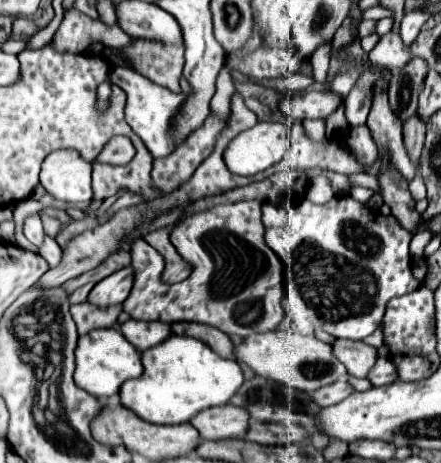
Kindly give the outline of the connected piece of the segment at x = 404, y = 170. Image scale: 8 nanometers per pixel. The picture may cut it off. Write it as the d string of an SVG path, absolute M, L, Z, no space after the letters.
M387 89L379 91L372 101L370 113L366 125L371 129L373 141L377 143L377 149L387 151L389 161L393 167L399 171L399 175L407 181L411 181L419 169L415 165L403 145L403 133L401 133L401 119L391 111L389 99L387 99Z

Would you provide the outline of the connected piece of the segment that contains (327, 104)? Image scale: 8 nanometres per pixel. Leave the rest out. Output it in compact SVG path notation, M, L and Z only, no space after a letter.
M305 91L281 101L279 109L291 119L325 119L329 117L343 99L333 91Z

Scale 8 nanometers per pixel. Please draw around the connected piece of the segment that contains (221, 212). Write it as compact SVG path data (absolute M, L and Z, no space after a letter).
M239 201L217 205L203 213L187 217L171 231L171 243L185 263L191 265L191 275L175 285L161 281L163 259L151 249L143 239L133 241L133 269L135 285L133 293L125 299L123 309L139 321L195 321L221 329L223 333L233 333L239 337L249 337L251 333L265 333L279 327L283 321L283 263L265 243L265 227L261 223L261 203L259 201Z

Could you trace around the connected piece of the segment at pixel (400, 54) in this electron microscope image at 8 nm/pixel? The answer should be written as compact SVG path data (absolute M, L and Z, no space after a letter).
M389 31L387 35L381 35L375 49L369 53L369 61L373 65L387 67L389 71L399 71L409 61L409 47L399 41L399 35Z

